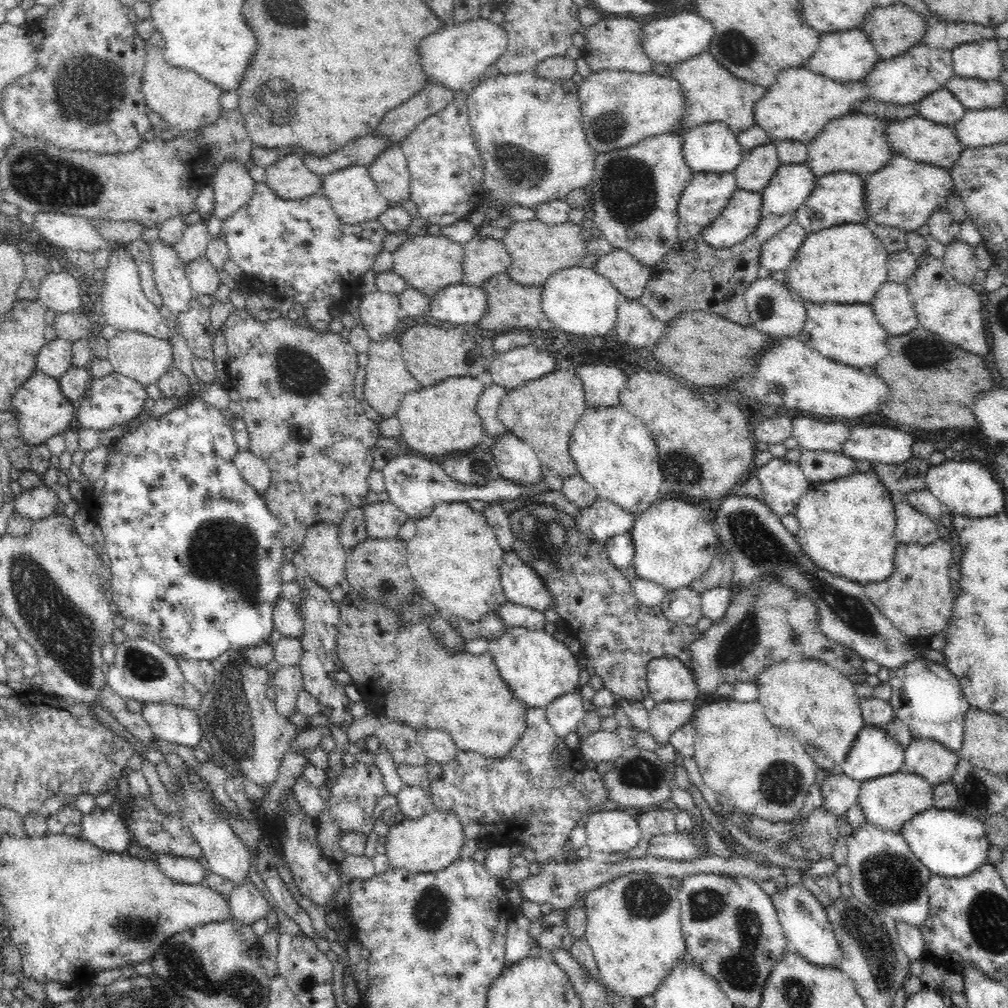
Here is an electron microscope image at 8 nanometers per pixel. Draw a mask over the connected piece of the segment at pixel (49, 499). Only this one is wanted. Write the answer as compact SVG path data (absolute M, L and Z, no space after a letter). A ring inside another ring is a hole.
M44 484L30 490L23 490L14 500L14 513L30 518L33 522L48 516L64 514L65 505L56 492Z

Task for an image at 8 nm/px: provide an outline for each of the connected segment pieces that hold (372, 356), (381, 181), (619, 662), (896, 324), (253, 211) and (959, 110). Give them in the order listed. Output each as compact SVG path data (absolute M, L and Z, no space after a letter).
M388 336L378 342L370 342L367 355L368 363L365 366L366 375L363 385L364 399L383 417L395 416L402 397L409 392L417 391L421 386L408 372L403 348L397 338Z
M399 145L383 150L367 167L378 192L386 200L400 204L410 199L410 171Z
M532 502L522 504L517 510L512 511L509 514L509 520L511 523L512 531L514 532L514 551L518 554L518 558L534 567L536 573L541 576L541 580L544 582L546 589L552 594L553 601L550 604L550 608L554 609L560 618L565 621L569 627L570 635L580 640L581 651L588 656L587 657L587 670L590 676L600 676L603 681L603 686L610 689L610 692L614 694L617 700L630 699L642 701L650 696L650 689L647 683L647 668L648 664L652 659L662 658L662 657L676 657L678 660L682 661L684 664L688 665L691 662L690 654L690 644L702 636L702 632L697 626L680 626L673 622L670 622L664 611L661 609L661 605L655 607L647 607L641 604L641 602L634 595L634 589L632 589L631 582L622 574L619 568L616 568L609 559L607 555L607 546L595 540L590 540L586 538L578 525L576 525L576 518L571 518L568 514L563 511L556 509L548 504L540 504L539 502Z
M884 282L869 304L873 308L876 322L889 335L903 335L920 327L905 283Z
M262 181L254 185L248 204L223 220L219 232L228 245L229 259L246 273L250 288L282 300L294 297L304 308L306 325L322 332L330 331L329 324L334 319L331 310L336 308L338 292L350 288L350 284L356 284L356 278L361 279L372 268L376 256L384 249L383 241L389 233L376 219L353 225L342 223L323 194L300 200L284 200L278 198Z
M945 87L931 92L914 106L922 118L936 124L956 124L968 112L954 94Z

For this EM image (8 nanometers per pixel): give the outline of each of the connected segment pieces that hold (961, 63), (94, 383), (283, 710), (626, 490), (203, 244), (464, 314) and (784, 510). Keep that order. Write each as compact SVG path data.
M980 40L951 50L953 71L963 79L997 80L1003 70L997 40Z
M113 371L107 376L92 378L86 394L76 404L75 417L84 428L108 430L132 420L148 405L148 395L143 384Z
M282 666L272 674L276 698L274 704L280 716L289 719L297 710L297 696L303 689L299 666Z
M620 404L615 407L587 407L571 430L569 444L577 473L591 485L597 499L617 504L634 516L642 514L651 504L661 500L660 486L665 480L658 460L658 448L646 425Z
M203 220L188 225L182 233L181 240L175 245L179 261L186 265L200 256L205 256L205 250L212 240L206 229L208 221Z
M469 284L445 286L430 298L429 314L447 326L466 327L477 323L487 311L483 288Z
M774 458L756 470L763 491L762 502L778 517L793 514L810 482L794 461Z

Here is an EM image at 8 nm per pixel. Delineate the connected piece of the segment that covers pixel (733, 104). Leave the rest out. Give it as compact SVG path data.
M708 52L672 65L670 74L667 76L677 80L682 92L686 95L686 112L683 113L682 122L677 129L673 130L677 135L683 135L698 124L710 122L723 122L732 132L742 132L745 128L755 124L754 104L767 91L766 87L740 80L730 74Z

